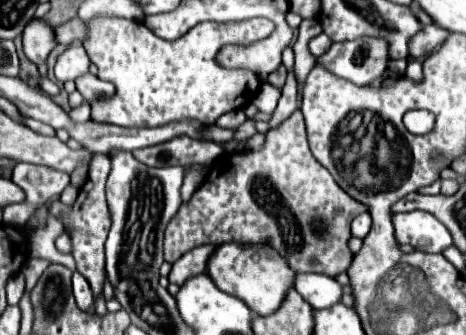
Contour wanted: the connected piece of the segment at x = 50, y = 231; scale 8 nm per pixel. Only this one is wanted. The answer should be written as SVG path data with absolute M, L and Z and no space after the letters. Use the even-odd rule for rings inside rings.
M48 214L46 228L38 228L30 235L30 256L32 258L44 258L52 264L64 264L66 268L74 270L74 258L70 254L60 252L55 246L56 238L64 232L62 223Z

